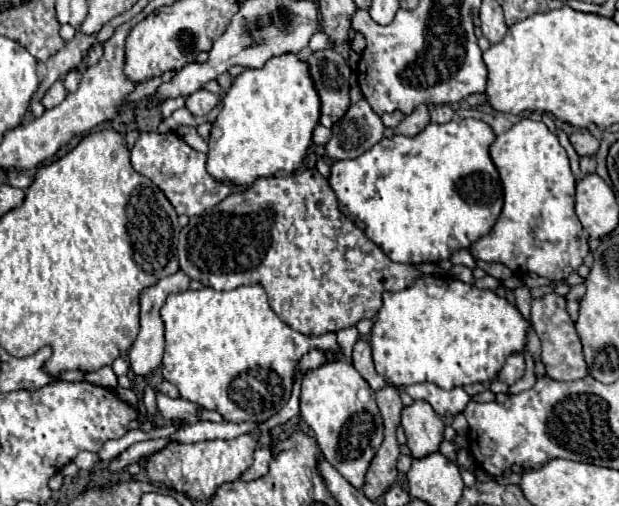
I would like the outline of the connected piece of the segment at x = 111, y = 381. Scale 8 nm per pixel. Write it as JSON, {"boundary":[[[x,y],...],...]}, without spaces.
{"boundary":[[[105,366],[100,368],[100,370],[94,370],[94,372],[88,372],[88,374],[86,374],[86,380],[88,380],[88,382],[96,382],[98,386],[112,389],[118,385],[118,378],[110,366]]]}

